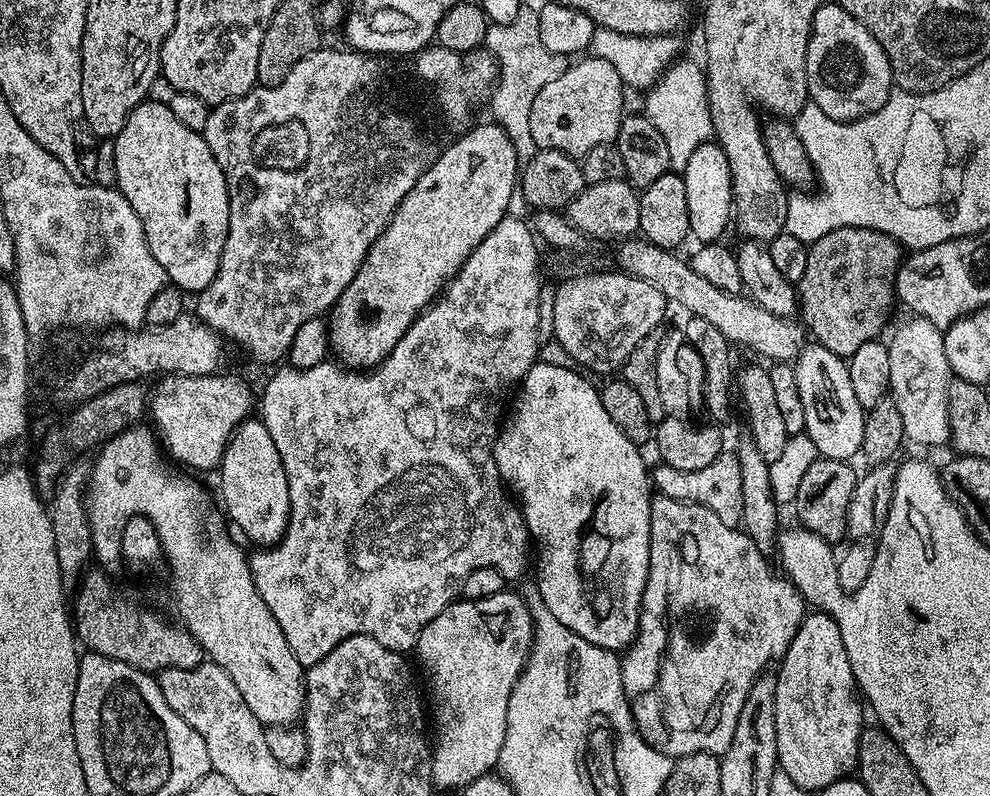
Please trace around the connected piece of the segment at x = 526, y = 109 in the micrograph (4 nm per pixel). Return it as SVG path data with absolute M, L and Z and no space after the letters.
M521 7L514 22L492 24L484 39L498 69L498 83L490 96L491 119L506 130L516 151L516 159L520 162L534 158L538 150L534 134L530 134L530 110L534 106L534 98L538 98L538 90L542 90L548 80L558 78L558 74L566 71L570 63L569 57L554 54L546 50L546 46L542 46L542 34L538 34L539 17L539 11L535 7Z

